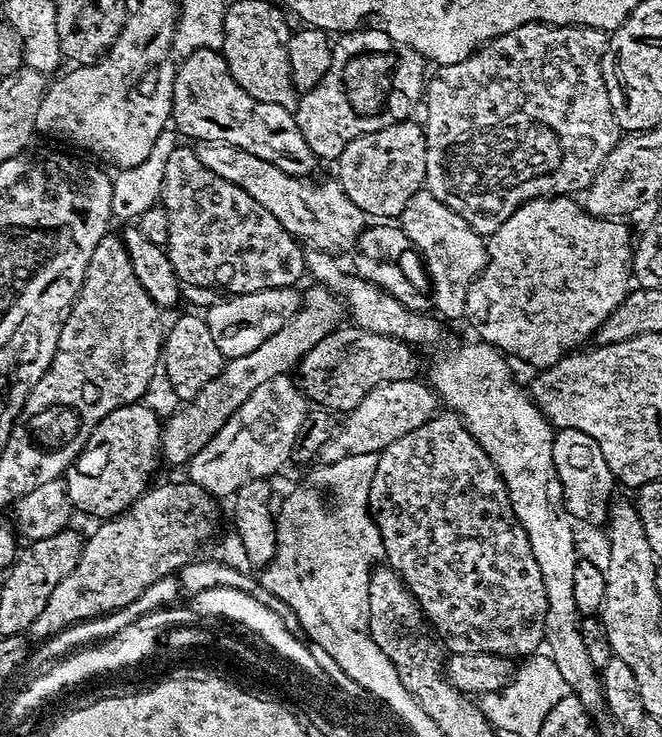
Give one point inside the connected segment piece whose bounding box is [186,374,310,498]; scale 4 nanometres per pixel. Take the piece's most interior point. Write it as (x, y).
(256, 441)

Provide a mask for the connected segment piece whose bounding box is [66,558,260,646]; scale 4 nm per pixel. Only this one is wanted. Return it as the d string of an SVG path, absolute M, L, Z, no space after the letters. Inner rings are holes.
M197 558L185 568L180 569L178 573L180 584L176 578L167 580L159 580L151 584L138 598L134 598L134 602L130 602L126 606L117 608L114 612L106 612L102 616L96 617L95 620L84 620L81 624L74 624L67 629L66 637L72 646L84 646L89 642L103 642L116 635L126 626L130 626L134 621L140 619L141 616L147 616L149 612L159 609L161 606L168 606L173 603L172 600L179 594L180 588L185 594L193 594L202 590L210 590L212 585L224 585L227 588L237 588L244 591L248 595L254 595L260 592L260 582L255 575L247 576L244 572L239 572L236 568L231 568L228 564L219 564L216 560L203 560ZM88 640L88 641L87 641Z

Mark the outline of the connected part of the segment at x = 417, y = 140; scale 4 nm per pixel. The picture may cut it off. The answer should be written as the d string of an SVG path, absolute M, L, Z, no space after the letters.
M415 119L399 120L397 124L386 126L382 130L374 130L370 134L362 134L354 138L342 150L342 154L334 162L335 179L340 181L342 190L364 212L365 217L372 218L399 218L402 210L406 210L406 202L414 198L414 194L424 188L426 178L426 138L424 129Z

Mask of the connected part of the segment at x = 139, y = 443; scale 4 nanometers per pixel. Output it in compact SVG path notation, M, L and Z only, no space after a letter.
M137 402L106 414L106 418L98 422L94 434L90 434L86 446L68 468L63 482L72 507L77 513L85 512L88 516L100 516L96 518L111 518L126 511L139 496L148 491L153 483L152 475L155 474L159 464L162 464L161 417L154 410L148 409L145 404Z

